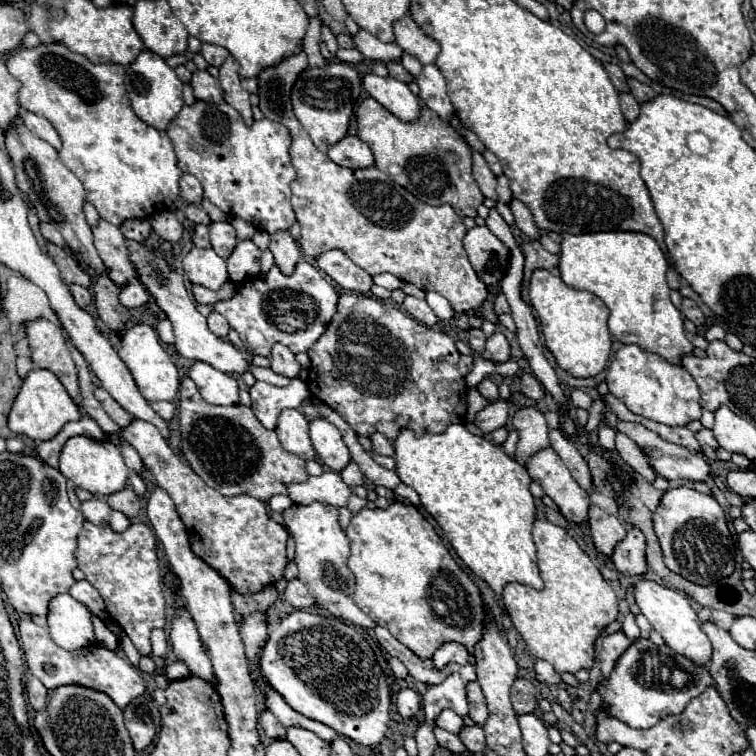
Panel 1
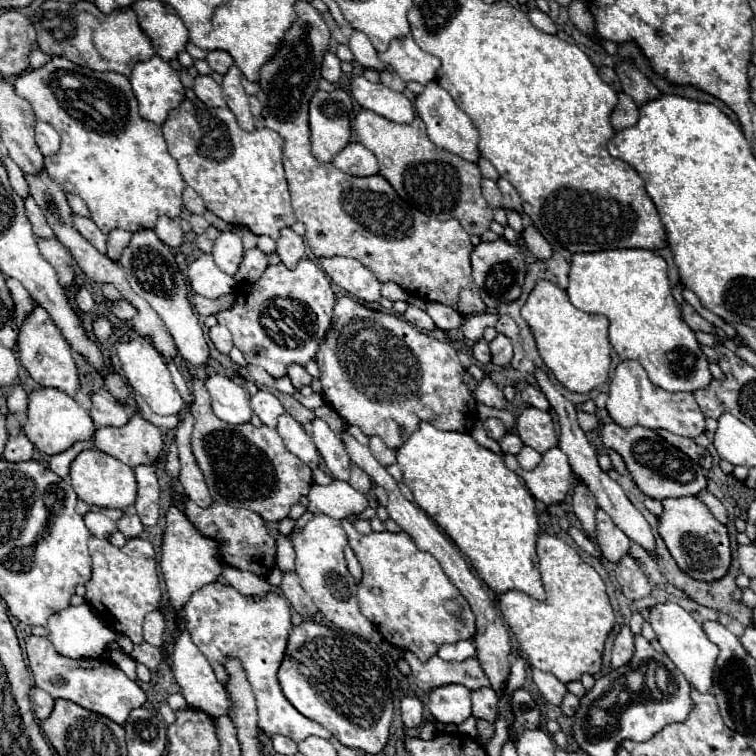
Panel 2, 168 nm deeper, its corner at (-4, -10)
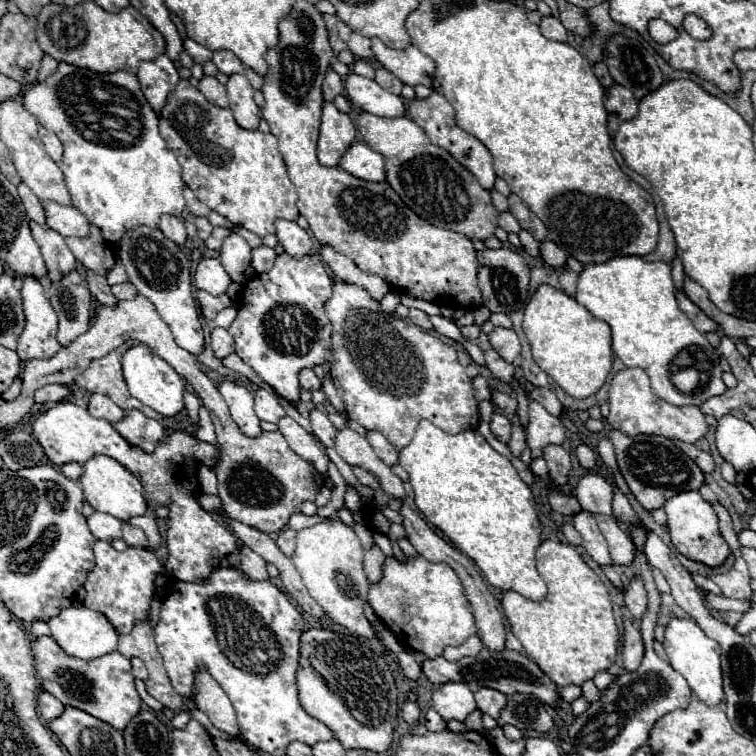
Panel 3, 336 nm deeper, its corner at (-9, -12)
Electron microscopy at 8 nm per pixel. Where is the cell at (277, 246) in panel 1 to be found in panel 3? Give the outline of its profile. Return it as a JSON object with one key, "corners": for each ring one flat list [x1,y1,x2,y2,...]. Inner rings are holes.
{"corners":[[276,220,276,238,286,254,300,260,302,256,310,254,312,250,312,238,306,230,302,230,296,222,288,220]]}

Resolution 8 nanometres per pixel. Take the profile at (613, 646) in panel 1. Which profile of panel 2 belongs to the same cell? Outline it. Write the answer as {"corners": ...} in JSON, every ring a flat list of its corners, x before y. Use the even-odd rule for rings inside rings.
{"corners":[[621,626,621,632,617,634,615,642,613,642,613,654,611,654,611,664,613,668,625,666,631,656,633,656,633,632,629,630,629,626]]}

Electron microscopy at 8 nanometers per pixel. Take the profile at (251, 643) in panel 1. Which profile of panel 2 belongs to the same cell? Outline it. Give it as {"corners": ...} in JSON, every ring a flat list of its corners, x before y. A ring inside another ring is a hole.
{"corners":[[215,580,193,592,191,600,181,608,181,618,185,622,185,630,191,634,191,640,205,654,221,684,227,684,229,678,225,662,229,658,237,658,241,662,257,700,257,726,263,734,267,734,269,738,283,734,293,738,295,742,301,742,313,734,331,738,331,732,327,728,299,714,283,696,283,690,279,686,277,670,285,656,287,638,293,628,289,602,283,596,275,592,267,592,263,598,243,596,233,586]]}

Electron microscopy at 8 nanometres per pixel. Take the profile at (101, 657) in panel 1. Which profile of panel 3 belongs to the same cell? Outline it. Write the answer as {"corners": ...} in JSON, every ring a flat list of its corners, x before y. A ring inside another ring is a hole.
{"corners":[[42,636,32,642,36,674,42,682,42,688,56,696,64,706,80,708,116,730,124,730,126,724,140,712,142,700,134,686,134,676,130,668,130,660,120,652,110,652,96,660,80,660,68,656,54,638]]}

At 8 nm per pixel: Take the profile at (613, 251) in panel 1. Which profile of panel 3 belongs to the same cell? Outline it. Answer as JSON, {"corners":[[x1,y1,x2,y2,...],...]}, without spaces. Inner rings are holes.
{"corners":[[618,256,602,264,586,264,578,276,576,302,588,308,596,318,608,322,612,328,612,350,626,366,638,366,646,370,652,382,652,392,674,404,702,404,710,396,718,396,726,390,722,384,722,368,718,364,714,346,702,332,694,328,688,316,676,304,676,288,672,284,670,266,666,262,648,262,642,256],[682,368,696,368,710,378,694,394,684,394,672,384,672,374]]}

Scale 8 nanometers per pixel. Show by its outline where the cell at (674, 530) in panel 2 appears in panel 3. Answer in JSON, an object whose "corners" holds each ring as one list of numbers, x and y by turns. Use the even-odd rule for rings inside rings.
{"corners":[[680,492,680,494,676,494,674,498,666,500,664,512,668,514,668,522,666,522,668,534,672,538,674,548,680,554,684,554,686,558,690,558,694,562,706,564,710,568,722,566,726,562,726,558,730,554,730,548,728,548,726,540,720,534,718,516,716,516,714,508,706,500,702,500,702,496,698,492]]}

